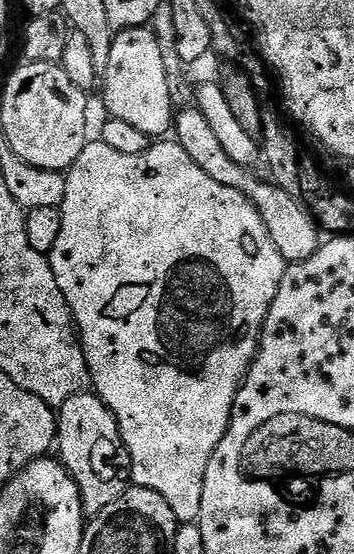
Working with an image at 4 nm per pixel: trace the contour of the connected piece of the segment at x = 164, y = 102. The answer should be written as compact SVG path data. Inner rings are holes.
M152 27L122 28L113 37L111 56L107 68L103 72L103 88L105 84L105 108L108 115L119 122L127 122L135 126L135 130L143 130L150 138L161 138L165 131L175 124L175 105L173 95L167 82L167 70L163 66L163 50L159 50L159 42Z

